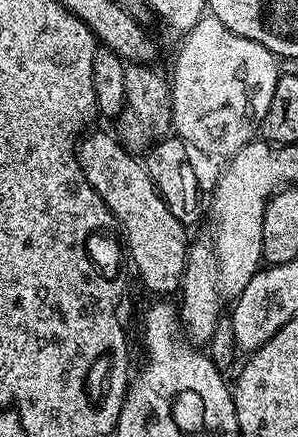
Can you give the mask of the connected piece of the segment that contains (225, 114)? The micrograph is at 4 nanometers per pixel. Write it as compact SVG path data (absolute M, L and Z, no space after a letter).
M213 18L199 20L181 40L174 80L172 76L169 81L173 131L191 149L229 158L259 135L268 106L272 106L272 94L276 94L279 57Z

